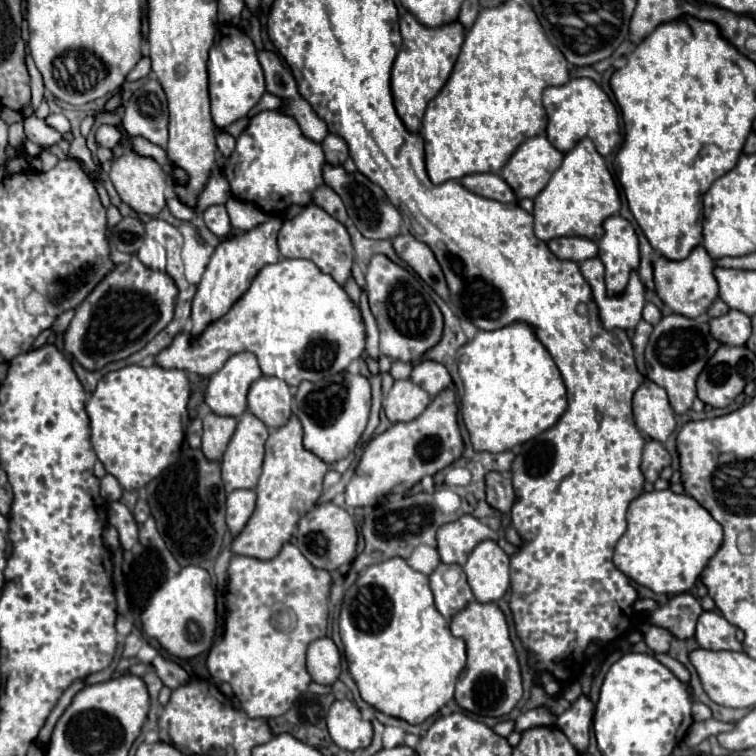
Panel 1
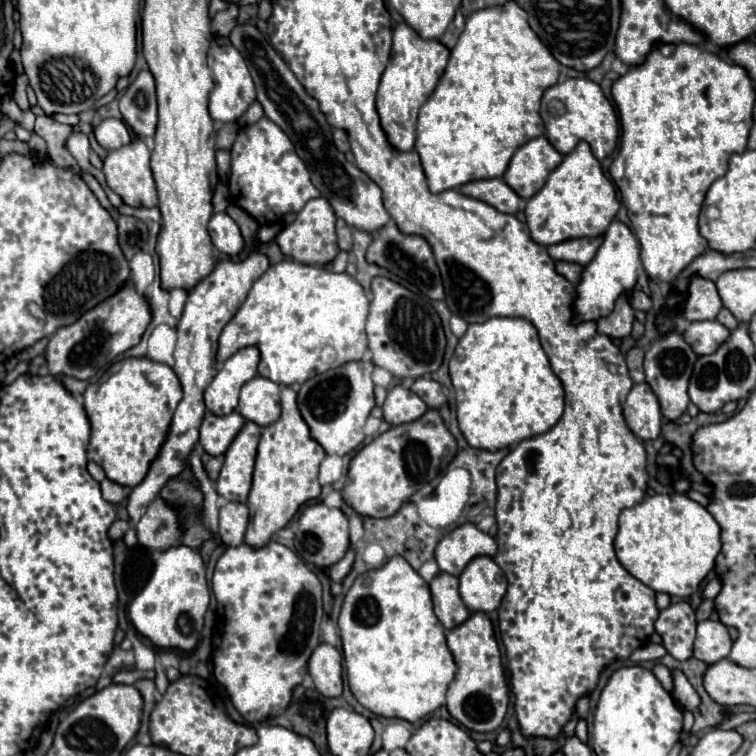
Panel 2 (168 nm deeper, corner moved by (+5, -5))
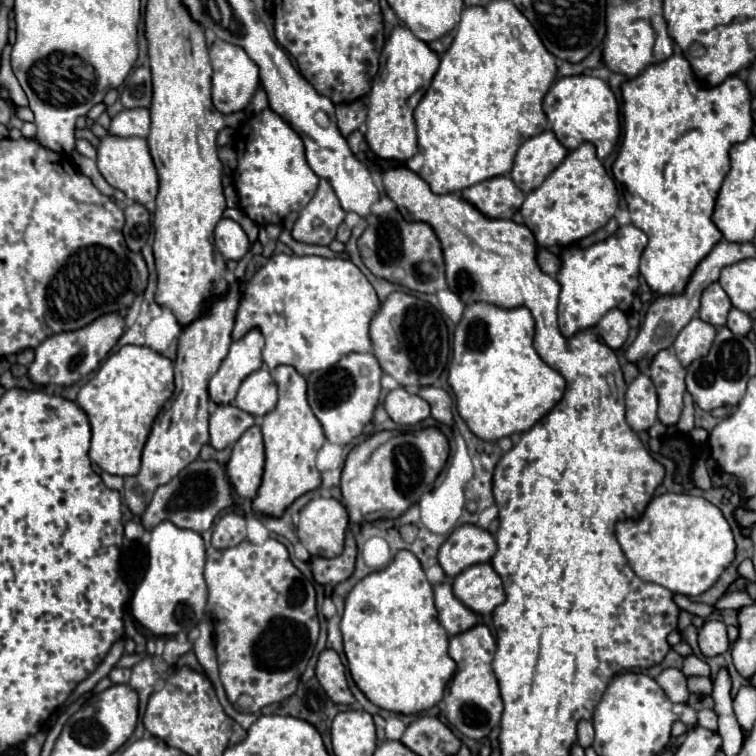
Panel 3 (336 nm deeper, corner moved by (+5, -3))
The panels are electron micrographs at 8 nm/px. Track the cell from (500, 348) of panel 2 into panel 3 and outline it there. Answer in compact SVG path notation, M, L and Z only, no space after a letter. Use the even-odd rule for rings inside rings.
M474 303L466 307L464 317L454 333L448 383L456 397L460 417L466 421L472 433L476 433L476 437L484 437L484 441L496 441L500 437L510 437L512 433L524 433L542 417L546 417L562 399L566 389L564 377L540 359L532 343L534 317L526 307L500 309L490 303Z

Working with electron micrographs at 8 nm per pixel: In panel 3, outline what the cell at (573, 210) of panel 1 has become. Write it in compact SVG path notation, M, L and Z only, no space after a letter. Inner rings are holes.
M582 143L550 173L550 177L526 195L520 209L524 223L532 229L538 245L568 247L604 227L618 209L618 193L613 177L602 167L592 143Z

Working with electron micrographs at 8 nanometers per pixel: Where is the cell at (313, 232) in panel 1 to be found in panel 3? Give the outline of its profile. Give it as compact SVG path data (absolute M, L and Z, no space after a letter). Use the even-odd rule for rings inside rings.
M320 179L316 195L300 211L300 217L292 227L292 239L308 245L330 245L344 217L346 213L342 211L332 187L328 181Z

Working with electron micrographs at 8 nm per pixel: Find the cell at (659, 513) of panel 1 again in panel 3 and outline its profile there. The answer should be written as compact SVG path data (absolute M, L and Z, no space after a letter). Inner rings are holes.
M666 492L652 497L638 519L620 519L616 523L616 537L632 571L640 579L686 597L708 591L732 563L736 547L722 511L704 497L691 493Z

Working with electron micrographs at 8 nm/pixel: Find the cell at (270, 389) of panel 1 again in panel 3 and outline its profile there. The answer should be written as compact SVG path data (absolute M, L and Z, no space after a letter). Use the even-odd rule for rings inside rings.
M266 367L250 373L242 381L236 395L236 407L254 417L262 417L268 411L272 411L276 407L276 401L278 401L276 381L272 379Z

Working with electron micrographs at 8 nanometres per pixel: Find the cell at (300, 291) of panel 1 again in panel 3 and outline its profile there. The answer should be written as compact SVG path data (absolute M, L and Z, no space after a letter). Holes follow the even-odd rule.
M280 253L272 255L268 263L258 269L258 273L246 283L242 307L238 309L236 325L232 329L232 341L242 339L250 329L258 327L266 339L264 363L268 365L268 369L274 371L278 365L290 365L306 377L308 373L332 367L346 353L370 351L372 343L368 337L368 325L378 307L380 301L374 287L352 261Z

